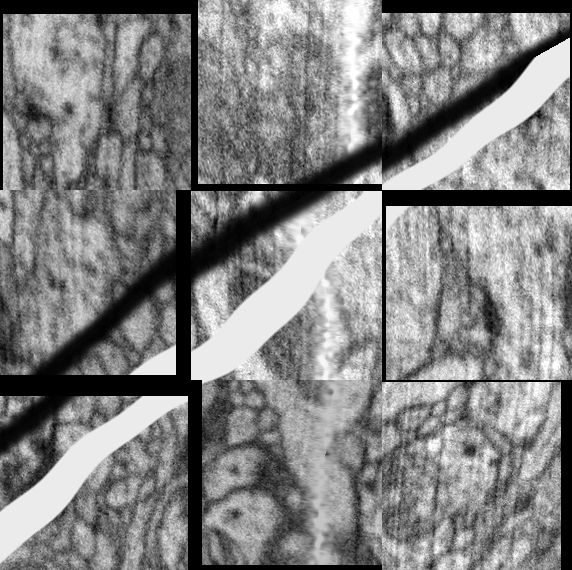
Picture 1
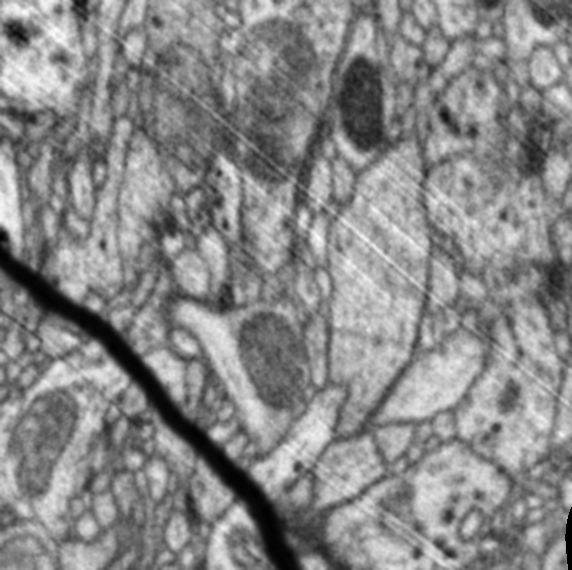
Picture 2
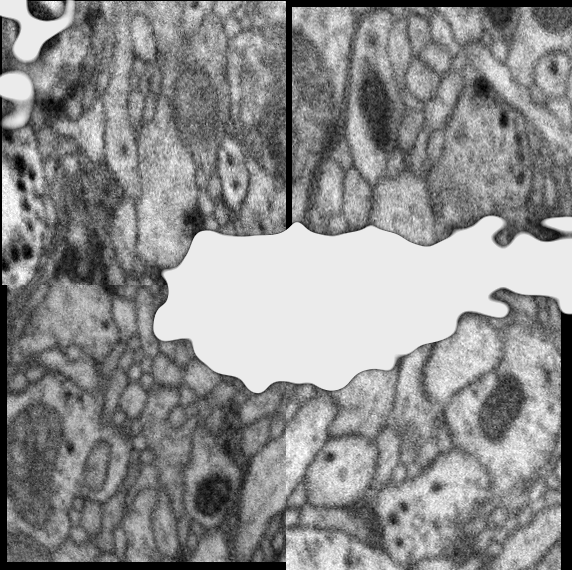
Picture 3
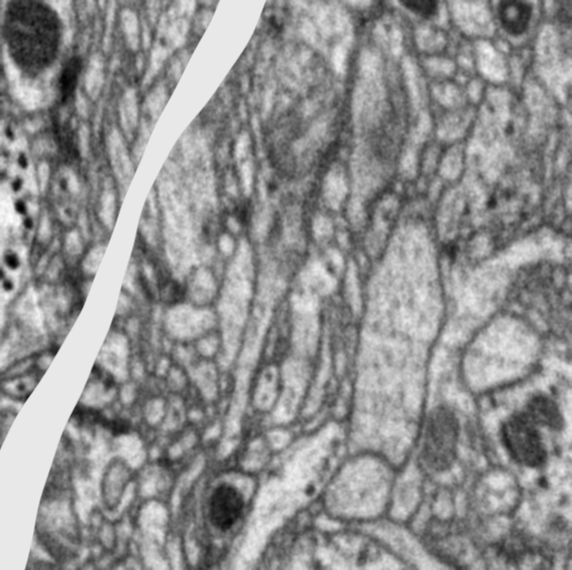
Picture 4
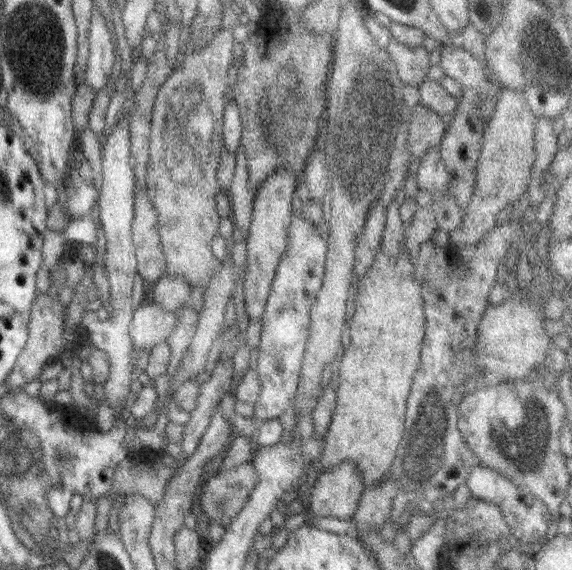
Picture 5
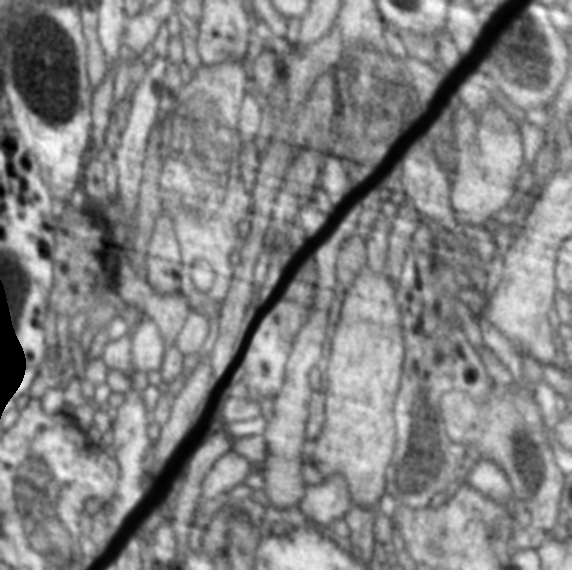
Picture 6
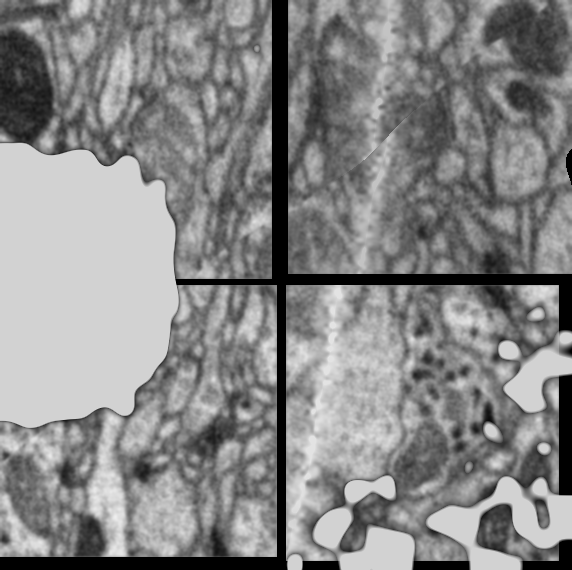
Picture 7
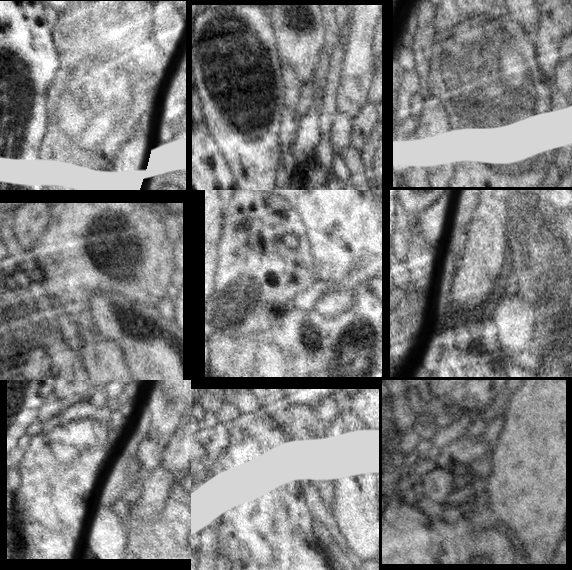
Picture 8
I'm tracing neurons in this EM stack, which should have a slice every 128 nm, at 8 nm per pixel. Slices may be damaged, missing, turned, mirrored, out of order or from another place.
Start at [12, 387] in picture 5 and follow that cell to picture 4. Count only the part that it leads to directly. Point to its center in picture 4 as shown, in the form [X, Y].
[46, 317]

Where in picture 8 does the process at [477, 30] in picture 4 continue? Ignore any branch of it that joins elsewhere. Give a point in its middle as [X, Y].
[30, 222]

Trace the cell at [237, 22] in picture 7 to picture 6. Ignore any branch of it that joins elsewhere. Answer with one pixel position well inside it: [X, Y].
[290, 0]

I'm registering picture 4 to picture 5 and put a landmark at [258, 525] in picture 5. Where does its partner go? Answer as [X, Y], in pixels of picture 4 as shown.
[269, 529]

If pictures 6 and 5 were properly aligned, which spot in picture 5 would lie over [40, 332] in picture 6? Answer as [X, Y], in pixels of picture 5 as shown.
[29, 324]

